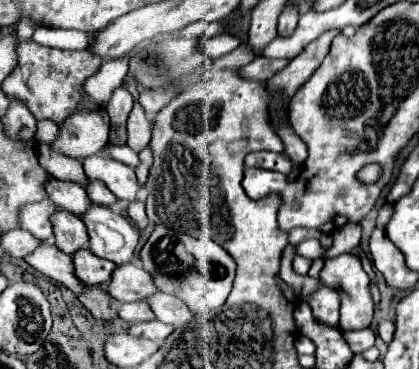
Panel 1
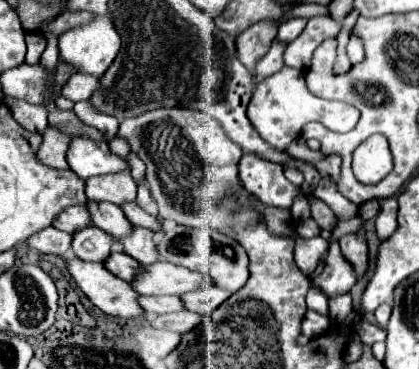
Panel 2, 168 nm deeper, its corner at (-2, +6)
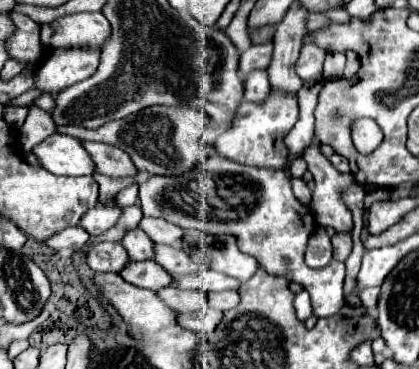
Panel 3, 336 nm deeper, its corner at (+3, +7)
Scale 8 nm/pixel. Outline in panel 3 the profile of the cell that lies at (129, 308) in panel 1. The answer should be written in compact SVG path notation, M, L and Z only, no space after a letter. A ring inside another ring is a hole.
M170 287L170 289L162 289L158 297L162 297L162 301L166 301L166 305L170 305L170 309L178 313L192 313L198 309L206 309L204 291L182 291L182 289Z

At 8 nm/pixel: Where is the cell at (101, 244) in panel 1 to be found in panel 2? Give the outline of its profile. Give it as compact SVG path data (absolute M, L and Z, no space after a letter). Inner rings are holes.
M135 226L135 234L131 234L131 238L127 238L127 242L119 242L119 244L123 246L123 252L131 254L133 258L139 258L139 262L143 262L145 266L161 260L159 252L157 252L157 240L151 230L143 230L143 228Z

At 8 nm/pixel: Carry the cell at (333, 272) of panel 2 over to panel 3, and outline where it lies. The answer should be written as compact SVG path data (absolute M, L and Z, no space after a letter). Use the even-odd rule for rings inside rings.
M334 235L332 247L334 247L334 259L346 261L348 255L352 253L352 237L350 235Z

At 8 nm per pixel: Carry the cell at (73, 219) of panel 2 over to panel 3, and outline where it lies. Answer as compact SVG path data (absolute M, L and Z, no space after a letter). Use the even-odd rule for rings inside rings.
M96 205L86 215L82 215L80 227L86 229L86 233L90 237L98 237L106 229L110 229L116 223L118 217L120 217L120 209L118 207L102 207L102 205Z

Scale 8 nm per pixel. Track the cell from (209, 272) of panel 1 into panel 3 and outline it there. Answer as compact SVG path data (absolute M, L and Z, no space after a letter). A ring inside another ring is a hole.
M184 231L182 251L188 257L192 257L192 261L198 261L208 269L226 273L228 277L234 277L240 283L248 281L258 269L258 261L250 255L244 255L238 249L234 237L230 235L208 235L202 231Z

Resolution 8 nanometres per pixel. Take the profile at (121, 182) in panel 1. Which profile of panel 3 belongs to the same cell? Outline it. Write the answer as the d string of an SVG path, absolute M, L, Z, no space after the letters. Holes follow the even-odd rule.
M54 133L46 137L40 145L36 145L32 151L38 155L42 167L54 175L78 177L94 175L96 171L90 153L86 153L82 145L82 139L72 135Z

